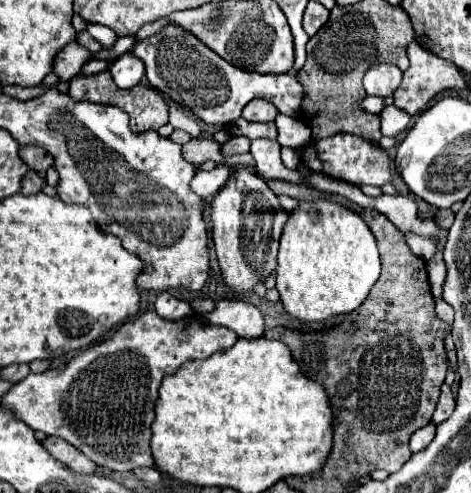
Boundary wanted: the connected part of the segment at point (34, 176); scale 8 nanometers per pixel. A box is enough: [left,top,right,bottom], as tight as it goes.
[21,172,47,196]

